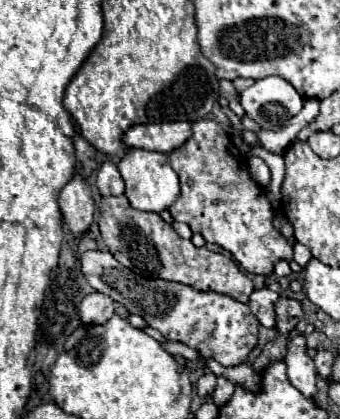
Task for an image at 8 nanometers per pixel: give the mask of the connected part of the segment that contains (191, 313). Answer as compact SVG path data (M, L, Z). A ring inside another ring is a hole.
M87 250L79 260L81 270L93 290L111 296L113 300L123 304L129 314L143 316L147 324L159 330L167 340L183 342L199 350L201 356L215 358L221 366L237 366L247 362L251 350L257 344L259 322L255 320L247 304L241 304L225 294L199 292L177 282L141 278L119 264L111 252Z

